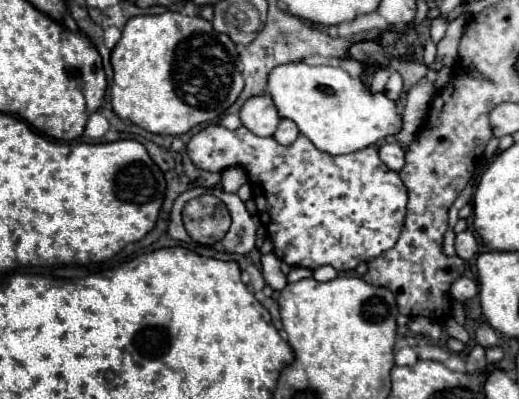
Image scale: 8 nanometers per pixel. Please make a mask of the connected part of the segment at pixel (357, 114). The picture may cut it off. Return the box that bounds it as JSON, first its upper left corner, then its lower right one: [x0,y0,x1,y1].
[267,63,401,155]

